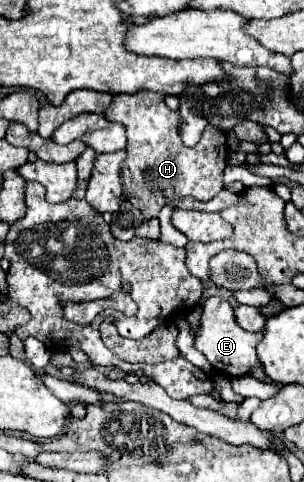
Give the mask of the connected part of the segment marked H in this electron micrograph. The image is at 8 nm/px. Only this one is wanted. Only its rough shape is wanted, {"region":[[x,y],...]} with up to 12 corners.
{"region":[[153,91],[115,95],[123,195],[157,217],[167,199],[223,189],[225,131],[195,147]]}

